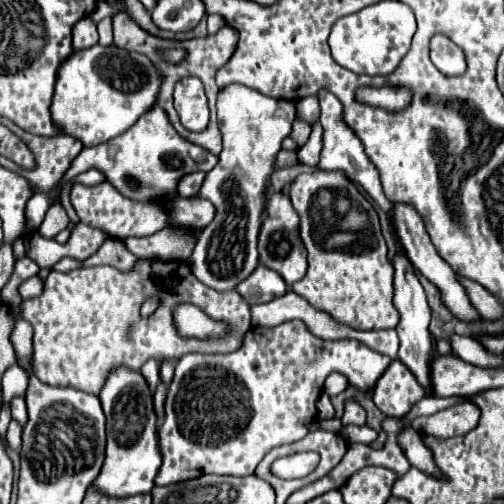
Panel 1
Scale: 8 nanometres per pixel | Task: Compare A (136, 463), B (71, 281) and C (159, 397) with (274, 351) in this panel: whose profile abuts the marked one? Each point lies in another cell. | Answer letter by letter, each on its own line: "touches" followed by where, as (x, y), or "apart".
A: touches (160, 454)
B: touches (214, 353)
C: touches (164, 406)

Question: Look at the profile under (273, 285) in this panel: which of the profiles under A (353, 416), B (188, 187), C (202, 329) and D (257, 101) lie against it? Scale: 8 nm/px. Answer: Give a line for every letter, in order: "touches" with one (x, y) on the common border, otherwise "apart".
A: apart
B: apart
C: apart
D: touches (247, 276)

